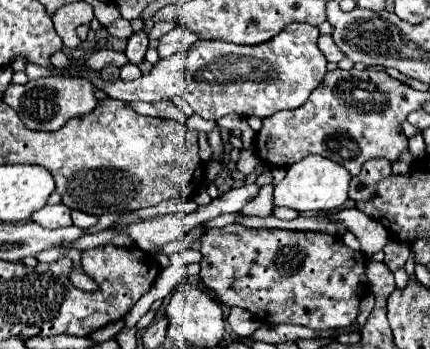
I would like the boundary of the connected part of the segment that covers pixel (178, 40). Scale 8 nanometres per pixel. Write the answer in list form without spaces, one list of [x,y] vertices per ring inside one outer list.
[[[175,26],[169,34],[165,34],[161,40],[159,40],[159,46],[157,46],[157,52],[159,52],[159,58],[169,58],[173,56],[175,52],[183,50],[187,44],[193,44],[197,42],[199,38],[189,32],[187,28],[183,26]]]

